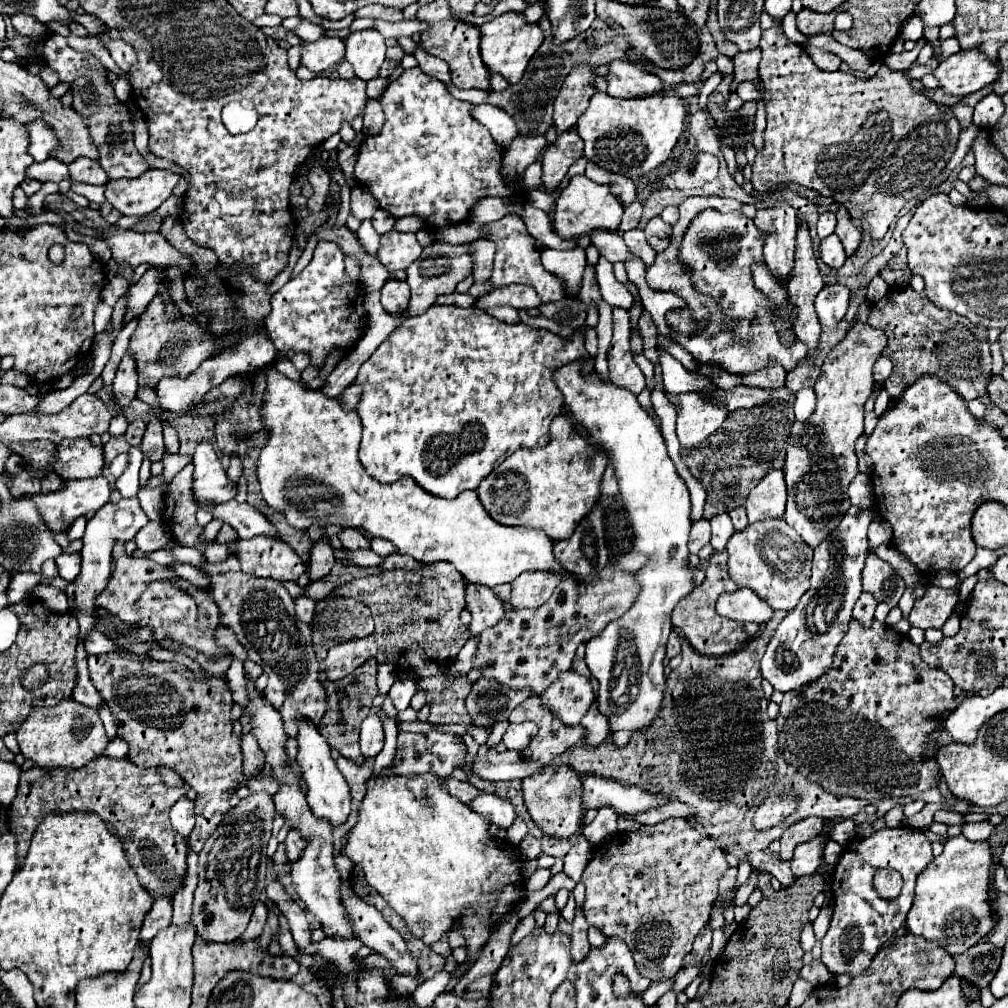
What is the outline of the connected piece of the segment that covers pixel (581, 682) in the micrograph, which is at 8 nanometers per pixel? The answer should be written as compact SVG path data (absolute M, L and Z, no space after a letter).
M569 670L561 674L545 694L541 694L541 702L551 708L565 724L579 724L585 712L593 702L593 688L585 676Z

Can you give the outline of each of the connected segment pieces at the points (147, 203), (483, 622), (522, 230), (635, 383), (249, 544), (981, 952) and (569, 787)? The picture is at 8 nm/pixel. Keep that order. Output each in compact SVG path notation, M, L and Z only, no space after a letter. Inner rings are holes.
M147 170L139 178L119 178L109 180L105 198L125 216L141 216L159 208L171 194L179 174L169 170Z
M467 582L465 610L469 610L469 614L471 614L469 632L473 636L477 636L477 634L481 634L481 630L495 626L503 618L505 602L493 592L493 588Z
M511 212L497 222L481 224L481 228L483 228L483 238L495 242L495 246L497 246L493 272L491 272L491 278L489 278L491 286L505 286L505 284L531 286L539 294L541 304L565 298L565 282L557 274L543 268L541 260L539 260L539 248L535 246L535 238L527 232L525 222L519 214Z
M613 308L613 340L609 344L609 376L617 386L625 386L639 394L645 388L645 376L633 362L629 350L629 312L623 308Z
M261 534L251 540L239 538L237 546L239 548L235 556L241 562L243 572L293 582L305 572L305 564L301 562L301 558L281 538Z
M991 942L975 944L957 956L957 976L967 978L979 988L989 986L1001 962L1001 954L1003 950Z
M559 758L549 764L549 770L537 774L537 778L525 778L521 782L523 802L531 820L551 840L567 840L577 834L583 820L581 810L581 786L577 786L577 774L569 774L571 766Z

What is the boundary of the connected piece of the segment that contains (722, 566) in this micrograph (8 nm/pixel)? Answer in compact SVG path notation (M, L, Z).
M715 552L707 566L705 566L705 582L701 586L695 586L685 598L681 598L681 602L675 606L673 610L673 626L679 628L679 632L689 640L689 644L701 652L701 654L707 654L707 656L721 656L721 654L729 654L729 652L735 652L739 650L745 642L747 642L747 636L743 632L743 626L735 620L729 620L729 618L723 618L715 612L715 602L717 602L717 596L723 594L723 592L729 592L729 590L735 590L737 584L729 578L727 574L727 552Z

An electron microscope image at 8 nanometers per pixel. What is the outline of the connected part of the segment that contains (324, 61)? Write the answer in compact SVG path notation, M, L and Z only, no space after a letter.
M321 38L317 42L305 42L301 52L301 64L319 74L337 66L345 58L345 44L341 38Z

